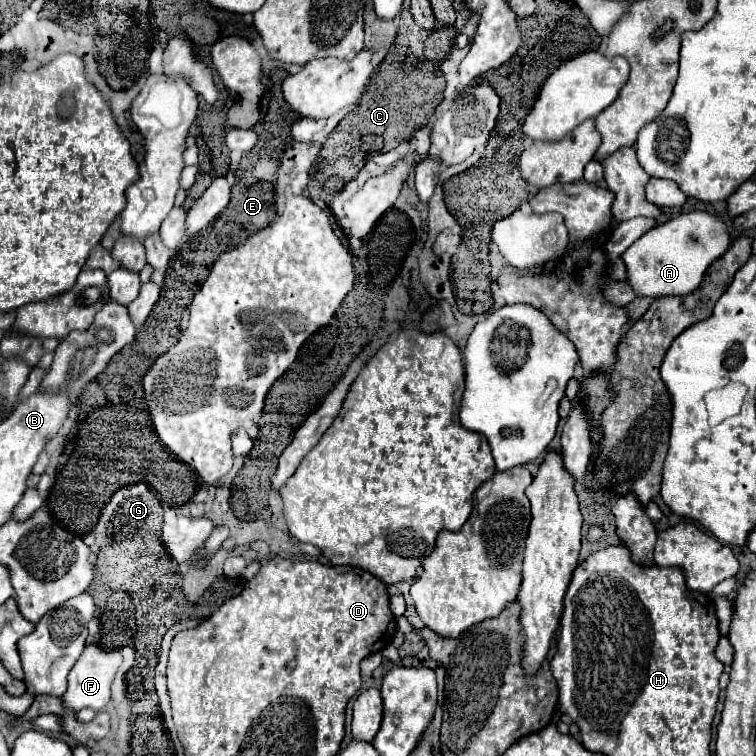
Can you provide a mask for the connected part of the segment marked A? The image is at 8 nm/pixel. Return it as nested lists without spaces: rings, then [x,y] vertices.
[[[685,212],[671,218],[667,224],[651,228],[639,240],[635,240],[627,252],[623,254],[623,262],[627,266],[627,284],[639,298],[663,298],[663,296],[685,296],[693,292],[701,280],[705,270],[713,260],[717,260],[727,248],[731,240],[727,228],[721,220],[707,212]]]

